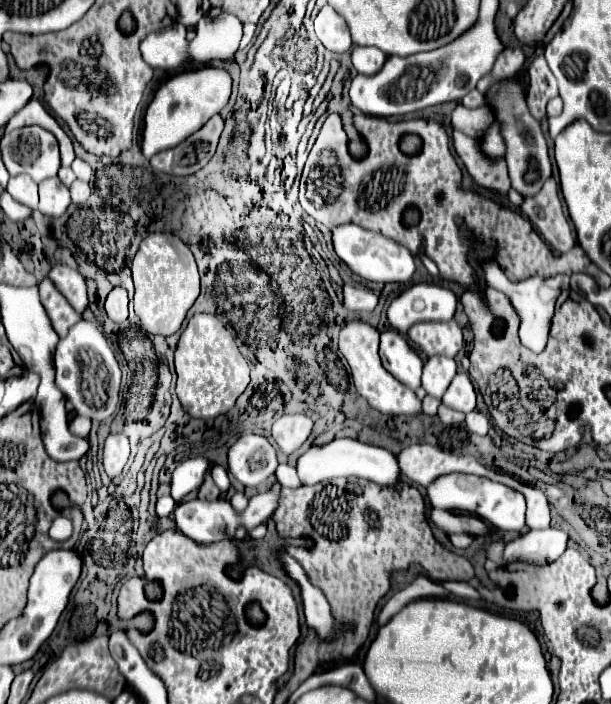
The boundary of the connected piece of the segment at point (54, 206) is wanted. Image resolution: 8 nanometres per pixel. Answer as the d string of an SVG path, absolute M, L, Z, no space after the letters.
M46 179L40 183L40 205L38 211L48 217L60 217L66 213L70 205L70 193L68 187L58 179Z

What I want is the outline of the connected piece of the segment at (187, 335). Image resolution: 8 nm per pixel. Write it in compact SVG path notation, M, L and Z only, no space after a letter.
M198 313L188 321L176 345L174 367L178 375L176 395L184 411L196 419L214 419L228 413L250 383L250 369L234 343L234 335L216 315L208 313Z

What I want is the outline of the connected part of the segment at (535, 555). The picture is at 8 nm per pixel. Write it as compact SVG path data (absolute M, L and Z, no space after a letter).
M560 529L528 531L518 537L518 559L528 563L546 563L558 559L566 551L568 535Z

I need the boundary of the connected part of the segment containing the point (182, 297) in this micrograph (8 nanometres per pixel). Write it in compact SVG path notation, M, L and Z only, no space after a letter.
M148 233L132 259L132 277L136 287L132 301L140 329L164 337L176 333L200 295L200 277L188 245L174 233Z

